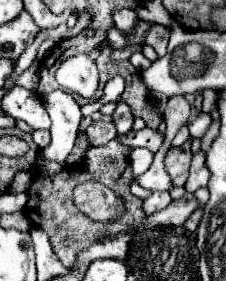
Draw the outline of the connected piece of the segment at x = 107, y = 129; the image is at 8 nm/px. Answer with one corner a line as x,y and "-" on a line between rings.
93,121
87,131
85,131
89,143
93,147
99,147
99,145
107,145
111,139
117,137
117,129
115,129
115,123
107,123
107,121

